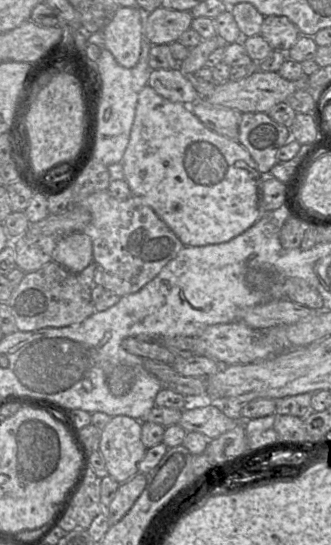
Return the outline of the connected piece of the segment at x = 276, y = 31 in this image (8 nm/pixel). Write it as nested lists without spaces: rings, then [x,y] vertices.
[[[285,16],[265,17],[260,35],[273,51],[281,51],[286,54],[301,36],[296,25]]]

